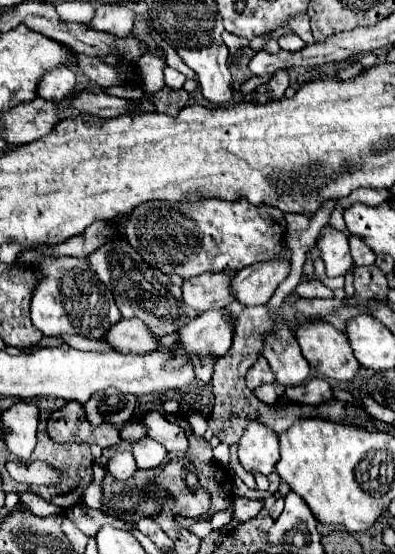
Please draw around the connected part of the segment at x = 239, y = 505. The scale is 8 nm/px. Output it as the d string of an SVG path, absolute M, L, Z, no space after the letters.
M236 498L236 500L234 500L234 510L232 510L232 520L248 522L248 520L252 520L260 510L262 510L262 502L260 502L260 500Z

